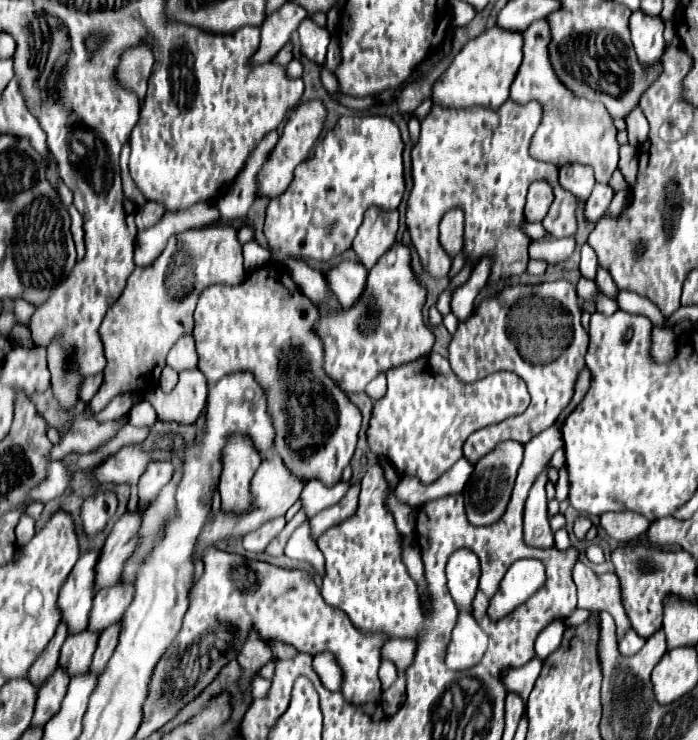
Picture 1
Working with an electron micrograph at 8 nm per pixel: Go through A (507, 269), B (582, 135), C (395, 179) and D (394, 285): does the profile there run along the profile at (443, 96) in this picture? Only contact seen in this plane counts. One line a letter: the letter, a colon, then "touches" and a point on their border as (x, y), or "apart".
A: touches (471, 106)
B: touches (519, 66)
C: apart
D: apart

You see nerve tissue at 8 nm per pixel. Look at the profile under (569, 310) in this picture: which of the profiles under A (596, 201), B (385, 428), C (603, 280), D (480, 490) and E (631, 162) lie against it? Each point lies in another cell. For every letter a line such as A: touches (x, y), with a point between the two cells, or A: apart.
A: apart
B: touches (504, 419)
C: apart
D: touches (499, 443)
E: apart

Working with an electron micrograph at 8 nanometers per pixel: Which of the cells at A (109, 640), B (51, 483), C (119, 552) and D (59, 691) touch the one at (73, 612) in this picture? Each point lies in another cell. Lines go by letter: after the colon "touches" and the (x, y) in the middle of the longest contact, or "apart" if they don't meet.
A: apart
B: apart
C: touches (95, 570)
D: apart

